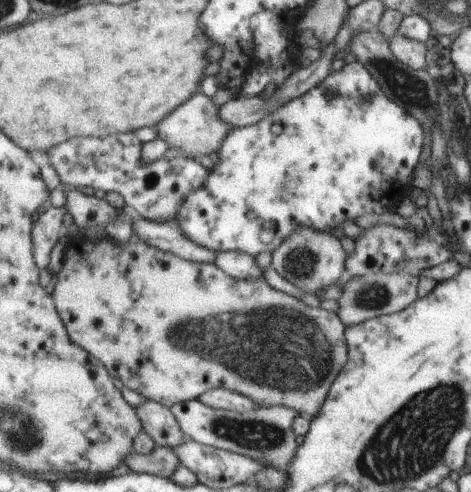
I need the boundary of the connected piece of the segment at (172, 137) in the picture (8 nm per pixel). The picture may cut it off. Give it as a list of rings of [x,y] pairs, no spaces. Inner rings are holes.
[[[199,92],[194,94],[186,103],[183,103],[175,112],[171,112],[163,122],[155,124],[157,138],[167,142],[168,149],[178,150],[177,156],[184,156],[201,162],[203,156],[209,158],[211,152],[220,152],[227,136],[236,127],[233,124],[227,124],[223,120],[221,106],[214,104],[211,98]]]

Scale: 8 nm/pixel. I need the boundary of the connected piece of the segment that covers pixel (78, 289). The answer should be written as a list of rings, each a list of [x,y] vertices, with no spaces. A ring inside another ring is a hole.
[[[134,231],[127,242],[119,242],[113,237],[106,235],[101,235],[101,238],[96,237],[95,239],[85,238],[85,240],[89,239],[85,242],[85,250],[83,250],[83,237],[84,236],[79,233],[75,237],[72,237],[68,244],[64,246],[62,268],[56,276],[52,295],[54,296],[55,304],[58,307],[58,314],[62,317],[63,324],[66,324],[67,332],[70,333],[71,340],[81,348],[84,348],[87,352],[90,352],[91,356],[95,356],[96,359],[102,360],[103,364],[106,365],[107,370],[111,373],[111,376],[114,377],[115,380],[120,380],[123,383],[123,386],[136,390],[139,394],[143,394],[147,399],[164,404],[168,407],[175,406],[175,404],[179,404],[179,402],[199,399],[199,396],[201,396],[205,391],[214,389],[218,386],[219,388],[228,388],[233,392],[238,392],[239,394],[251,397],[251,400],[255,400],[258,405],[265,407],[287,406],[291,408],[291,410],[295,410],[298,415],[310,415],[312,418],[317,416],[319,411],[322,410],[323,404],[326,403],[327,396],[330,395],[329,390],[333,387],[331,384],[335,382],[335,379],[338,378],[338,374],[346,367],[346,364],[350,359],[350,349],[349,346],[347,346],[346,338],[347,326],[343,324],[343,321],[339,318],[337,313],[329,312],[319,307],[312,308],[305,304],[305,302],[299,300],[299,298],[295,298],[295,296],[291,296],[291,294],[285,294],[285,292],[281,292],[279,289],[273,288],[273,286],[271,286],[266,280],[239,280],[239,278],[229,276],[229,274],[223,272],[223,269],[219,268],[219,265],[217,264],[205,264],[204,262],[185,260],[183,257],[177,256],[171,252],[164,252],[161,248],[157,248],[157,246],[154,247],[151,246],[151,244],[147,245],[147,242],[143,240],[143,238],[139,238]]]

